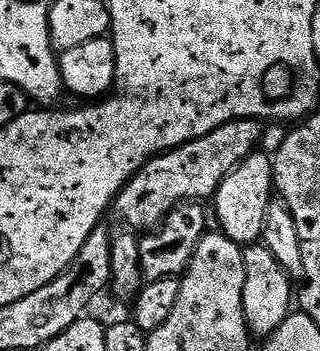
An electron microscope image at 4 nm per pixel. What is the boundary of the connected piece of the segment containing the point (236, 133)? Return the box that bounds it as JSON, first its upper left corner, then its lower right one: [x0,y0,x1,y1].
[115,119,262,231]

